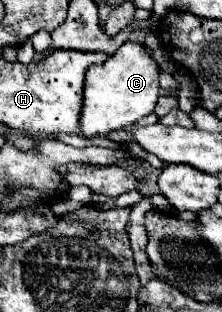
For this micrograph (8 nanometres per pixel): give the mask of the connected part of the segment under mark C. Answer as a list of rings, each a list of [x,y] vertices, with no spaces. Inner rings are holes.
[[[126,41],[104,63],[94,65],[84,77],[84,103],[80,113],[80,131],[84,137],[108,135],[150,115],[158,101],[158,65],[142,45]]]

